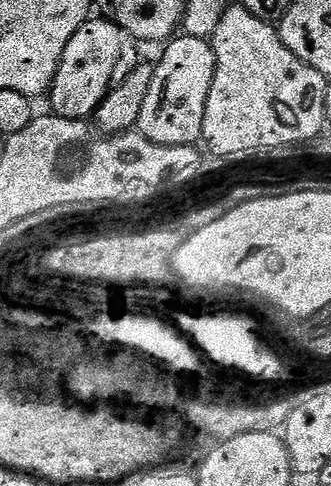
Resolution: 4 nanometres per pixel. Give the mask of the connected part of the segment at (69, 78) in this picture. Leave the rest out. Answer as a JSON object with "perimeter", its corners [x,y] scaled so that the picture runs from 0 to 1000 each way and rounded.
{"perimeter":[[[302,33],[254,45],[248,58],[224,66],[211,91],[199,91],[199,107],[187,107],[151,187],[154,233],[175,241],[275,245],[326,191],[347,177],[366,177],[381,156],[411,142],[411,101],[411,80],[396,78],[356,47]]]}

